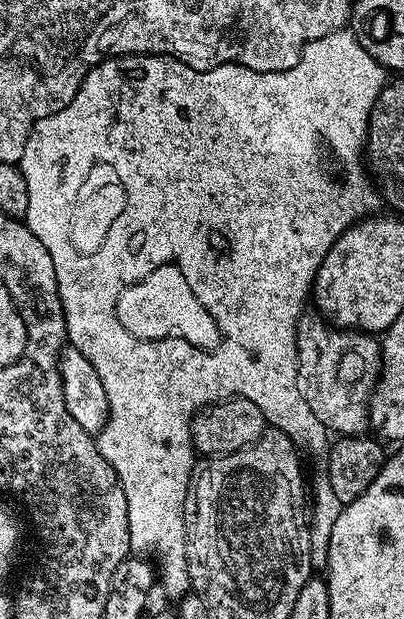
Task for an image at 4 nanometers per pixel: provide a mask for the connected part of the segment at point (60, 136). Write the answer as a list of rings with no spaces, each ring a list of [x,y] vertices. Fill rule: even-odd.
[[[352,28],[336,29],[331,35],[323,35],[323,39],[309,41],[301,49],[301,57],[295,63],[295,67],[284,69],[282,73],[260,73],[254,69],[248,69],[246,65],[232,64],[220,65],[214,69],[193,69],[183,59],[178,59],[172,55],[154,55],[142,53],[140,55],[130,55],[128,57],[111,57],[107,61],[100,63],[81,80],[79,91],[63,111],[55,111],[43,119],[39,119],[33,124],[33,130],[29,133],[27,147],[23,147],[23,155],[20,159],[21,173],[27,179],[27,191],[29,192],[29,202],[27,203],[27,215],[24,222],[29,226],[29,230],[47,247],[51,255],[51,263],[55,263],[55,275],[57,276],[57,290],[61,296],[61,306],[65,312],[65,331],[67,341],[74,349],[78,349],[95,367],[97,377],[101,380],[101,386],[105,392],[105,404],[107,406],[107,416],[96,434],[97,450],[107,459],[107,463],[116,471],[119,483],[123,487],[123,495],[127,497],[127,523],[129,524],[129,547],[134,554],[148,555],[155,562],[155,573],[159,578],[159,589],[162,589],[167,596],[172,599],[180,599],[190,592],[189,584],[189,564],[185,556],[187,555],[187,498],[191,493],[191,469],[189,473],[189,453],[193,446],[193,430],[191,422],[198,413],[207,405],[215,405],[218,401],[224,401],[231,397],[245,397],[259,411],[263,411],[266,422],[274,430],[286,433],[287,436],[297,446],[298,450],[304,451],[310,458],[315,459],[315,451],[311,451],[309,445],[321,445],[321,437],[313,437],[313,433],[321,433],[326,429],[315,415],[311,415],[311,407],[303,399],[303,395],[297,389],[297,320],[303,316],[303,310],[311,297],[313,282],[317,279],[317,272],[327,255],[327,251],[333,249],[335,239],[349,231],[350,225],[360,222],[362,219],[376,214],[377,208],[382,208],[383,198],[376,188],[371,184],[370,174],[363,164],[363,150],[367,145],[369,136],[369,117],[373,114],[373,108],[377,105],[377,100],[382,89],[387,84],[387,70],[374,57],[367,55],[359,43],[359,39],[353,33]],[[325,145],[329,149],[337,152],[337,166],[333,173],[329,170],[329,153],[325,150]]]

